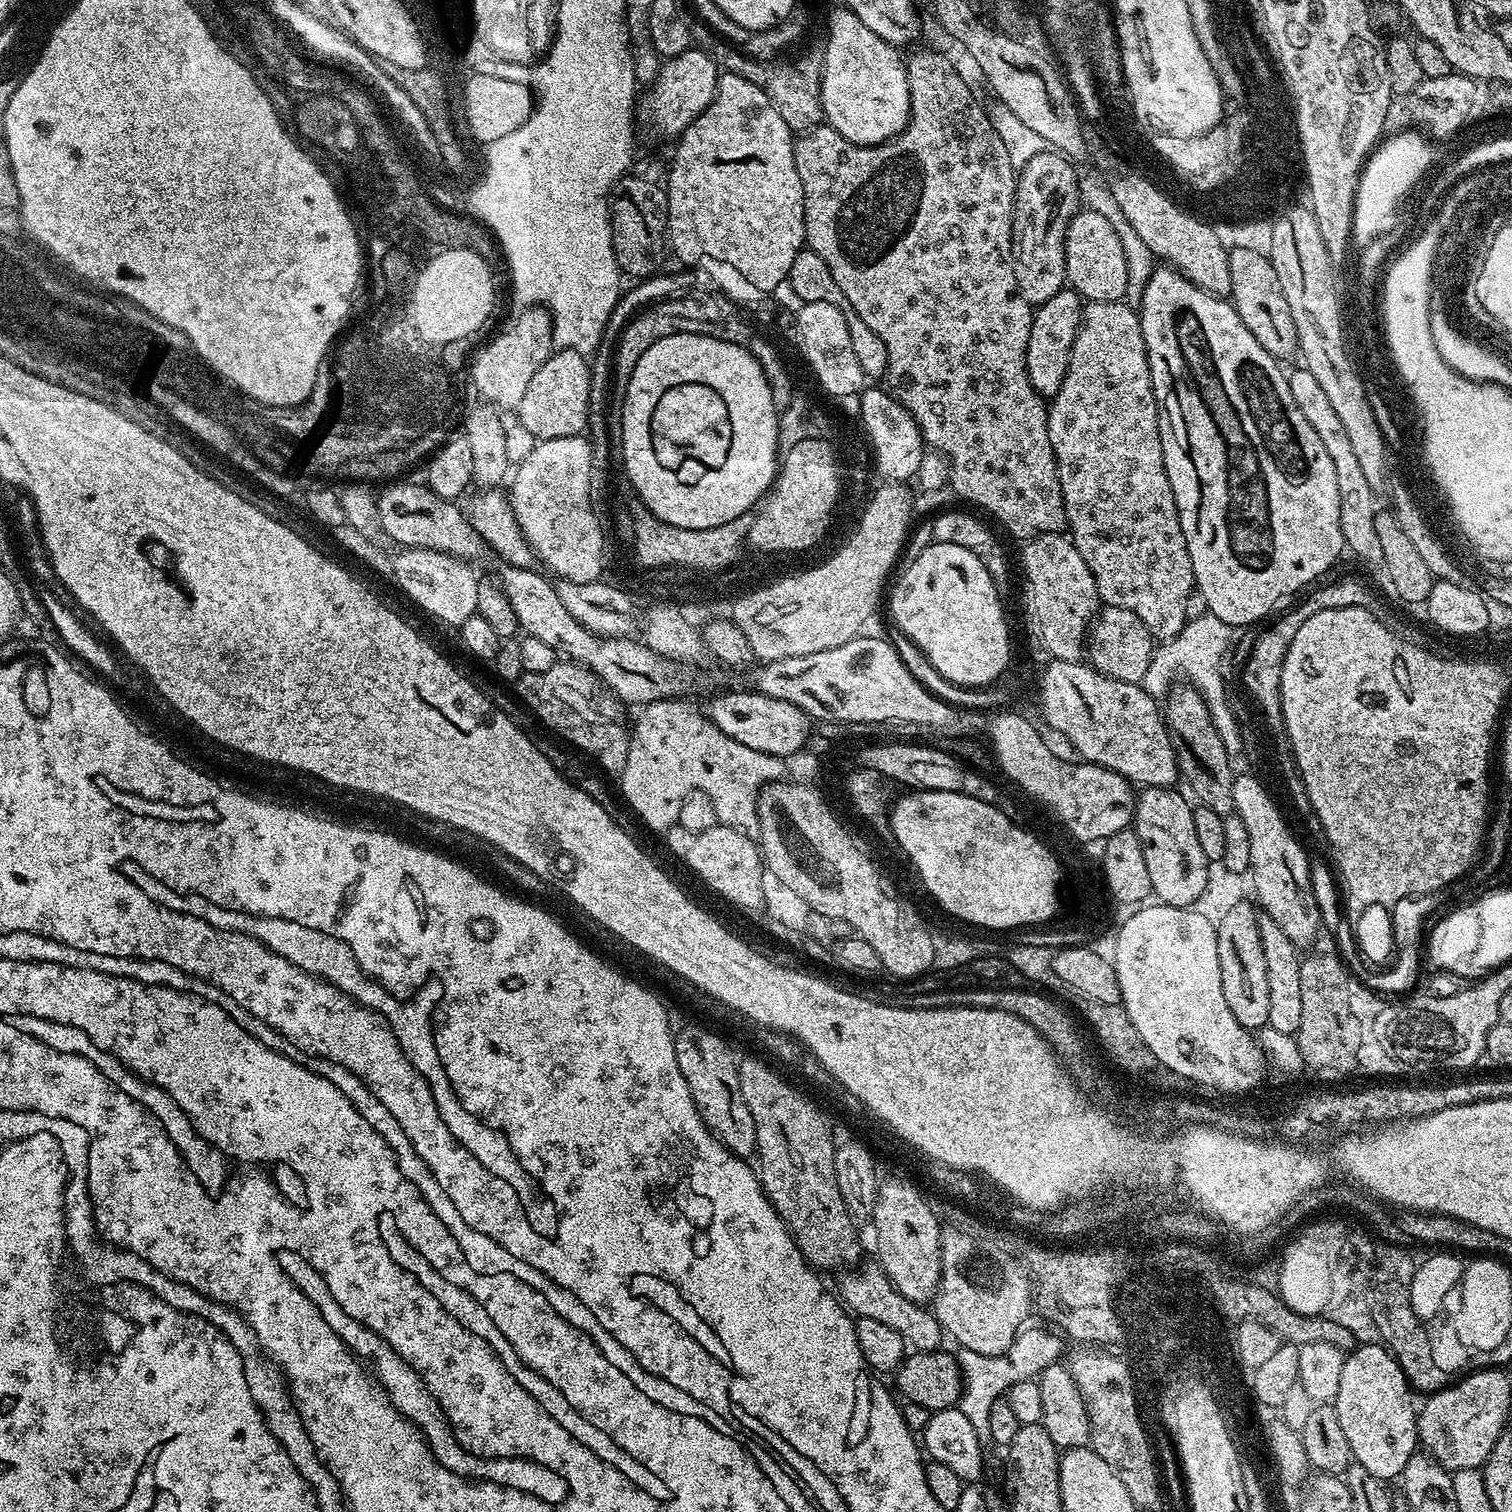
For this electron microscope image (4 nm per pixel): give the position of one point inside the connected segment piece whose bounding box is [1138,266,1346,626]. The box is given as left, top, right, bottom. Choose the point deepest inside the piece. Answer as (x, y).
(1257, 498)

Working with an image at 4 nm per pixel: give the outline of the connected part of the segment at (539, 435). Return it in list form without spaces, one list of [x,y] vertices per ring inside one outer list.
[[[553,351],[548,361],[538,370],[538,374],[530,378],[530,386],[526,386],[526,394],[522,394],[518,422],[526,426],[526,430],[530,430],[530,434],[534,434],[537,441],[581,435],[588,427],[588,394],[589,361],[579,352]]]

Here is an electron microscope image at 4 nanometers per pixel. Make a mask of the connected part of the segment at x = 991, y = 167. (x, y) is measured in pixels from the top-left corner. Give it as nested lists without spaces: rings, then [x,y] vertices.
[[[916,52],[912,57],[907,57],[906,67],[908,69],[908,85],[910,86],[910,115],[908,116],[907,126],[899,132],[896,137],[891,140],[886,140],[882,144],[852,144],[846,138],[842,138],[842,134],[838,134],[838,130],[834,130],[827,123],[821,122],[816,127],[809,129],[803,133],[795,141],[794,144],[794,162],[798,170],[798,178],[802,178],[804,183],[804,239],[807,247],[814,250],[814,254],[818,254],[826,262],[826,266],[830,266],[830,274],[834,274],[834,282],[838,282],[838,287],[842,290],[842,294],[846,294],[846,298],[850,298],[850,306],[854,306],[854,310],[858,314],[858,318],[862,318],[862,322],[866,322],[866,326],[870,326],[870,330],[874,330],[874,334],[878,334],[882,338],[882,342],[886,342],[886,350],[888,351],[888,370],[886,373],[887,387],[890,389],[893,396],[899,400],[900,405],[909,412],[916,420],[916,424],[920,427],[920,432],[924,435],[925,445],[932,444],[939,455],[945,457],[950,465],[950,484],[952,480],[952,488],[964,500],[969,500],[972,504],[977,504],[980,508],[985,508],[1006,531],[1012,536],[1024,536],[1023,538],[1031,538],[1040,535],[1042,532],[1059,532],[1065,531],[1068,519],[1066,518],[1066,510],[1062,502],[1062,486],[1060,485],[1060,475],[1058,474],[1058,466],[1054,458],[1054,450],[1050,446],[1050,430],[1048,429],[1048,404],[1045,397],[1040,396],[1034,390],[1034,386],[1028,377],[1028,363],[1026,362],[1026,350],[1030,342],[1030,326],[1032,325],[1033,305],[1028,304],[1022,298],[1022,294],[1016,289],[1016,271],[1012,265],[1012,215],[1014,214],[1014,202],[1016,201],[1016,178],[1018,169],[1011,165],[1010,155],[1007,153],[1006,145],[1002,142],[999,136],[999,130],[994,120],[984,113],[982,105],[976,101],[976,96],[972,93],[972,88],[956,73],[956,68],[943,56],[940,52]]]

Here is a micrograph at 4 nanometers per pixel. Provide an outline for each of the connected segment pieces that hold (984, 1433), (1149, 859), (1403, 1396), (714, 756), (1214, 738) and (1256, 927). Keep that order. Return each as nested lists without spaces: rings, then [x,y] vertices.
[[[1025,1326],[1016,1333],[1010,1347],[1001,1356],[978,1354],[976,1351],[961,1349],[957,1355],[963,1378],[963,1390],[960,1393],[959,1407],[970,1419],[974,1432],[982,1444],[992,1441],[990,1434],[990,1406],[1015,1385],[1018,1381],[1026,1381],[1037,1377],[1048,1365],[1057,1363],[1061,1359],[1064,1348],[1063,1337],[1059,1333],[1048,1332],[1042,1328]]]
[[[1175,787],[1149,788],[1135,797],[1134,800],[1134,831],[1140,839],[1142,846],[1142,858],[1146,858],[1146,871],[1150,874],[1150,886],[1152,896],[1159,903],[1169,904],[1175,908],[1192,908],[1203,891],[1206,890],[1207,870],[1209,860],[1206,854],[1202,854],[1202,845],[1198,842],[1198,834],[1194,830],[1194,818],[1192,817],[1193,805],[1188,804],[1189,797],[1175,792]]]
[[[1361,1343],[1355,1350],[1347,1353],[1344,1358],[1344,1365],[1342,1366],[1342,1378],[1338,1382],[1338,1394],[1334,1401],[1334,1407],[1338,1414],[1338,1423],[1342,1426],[1342,1431],[1346,1433],[1346,1442],[1350,1442],[1350,1450],[1352,1451],[1353,1461],[1362,1466],[1366,1466],[1366,1470],[1370,1470],[1370,1474],[1374,1474],[1374,1478],[1385,1482],[1391,1482],[1392,1479],[1399,1477],[1407,1462],[1410,1461],[1410,1456],[1418,1451],[1418,1433],[1416,1431],[1416,1417],[1418,1415],[1417,1405],[1412,1405],[1413,1389],[1410,1387],[1410,1381],[1404,1374],[1404,1370],[1400,1368],[1396,1357],[1388,1351],[1387,1347],[1376,1344]]]
[[[673,698],[671,700],[655,700],[653,704],[647,705],[643,709],[644,712],[640,717],[635,717],[634,723],[630,728],[630,735],[628,737],[628,753],[626,754],[626,766],[619,772],[618,780],[620,780],[620,788],[624,791],[624,800],[633,808],[634,811],[640,815],[640,820],[648,828],[653,828],[659,834],[664,834],[670,827],[675,825],[680,818],[680,811],[682,810],[682,802],[688,797],[691,792],[704,792],[710,798],[710,802],[714,802],[714,814],[717,821],[721,825],[744,826],[744,823],[749,820],[749,824],[757,825],[757,810],[756,803],[760,797],[760,792],[764,789],[765,784],[771,784],[774,780],[779,780],[785,775],[784,764],[785,761],[778,756],[768,756],[764,752],[758,750],[750,750],[750,746],[742,746],[734,738],[730,738],[726,734],[722,734],[722,730],[718,730],[718,726],[714,726],[714,722],[709,720],[707,715],[695,712],[688,704],[683,704],[685,701],[680,698]]]
[[[1189,682],[1180,683],[1173,683],[1166,693],[1166,723],[1174,737],[1179,775],[1192,787],[1191,795],[1196,795],[1200,799],[1197,801],[1203,807],[1214,810],[1214,814],[1226,817],[1234,812],[1234,771],[1232,772],[1231,764],[1233,761],[1223,745],[1222,738],[1219,737],[1218,730],[1215,729],[1203,694]]]
[[[1251,899],[1238,902],[1226,912],[1226,916],[1216,924],[1216,941],[1218,942],[1218,970],[1222,974],[1222,995],[1226,997],[1226,1006],[1230,1006],[1230,1014],[1238,1018],[1243,1028],[1263,1029],[1270,1018],[1270,986],[1266,979],[1266,957],[1262,954],[1260,916],[1257,905]]]

